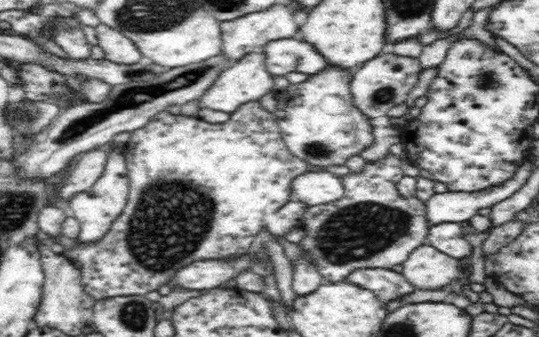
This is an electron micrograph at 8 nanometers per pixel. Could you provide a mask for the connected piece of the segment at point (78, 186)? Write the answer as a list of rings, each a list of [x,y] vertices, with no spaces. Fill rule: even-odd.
[[[109,146],[106,150],[97,147],[88,152],[80,153],[80,158],[74,164],[74,168],[69,168],[70,174],[64,182],[65,186],[62,185],[60,188],[59,198],[69,204],[69,200],[75,194],[88,190],[104,174],[108,157]]]

